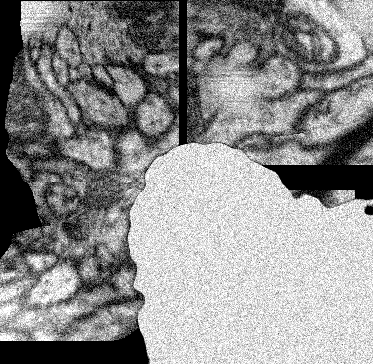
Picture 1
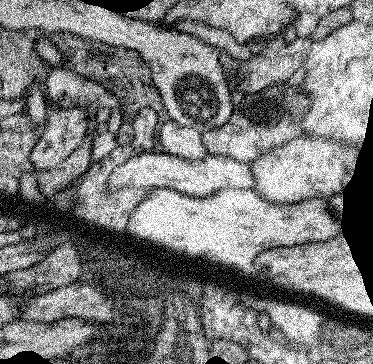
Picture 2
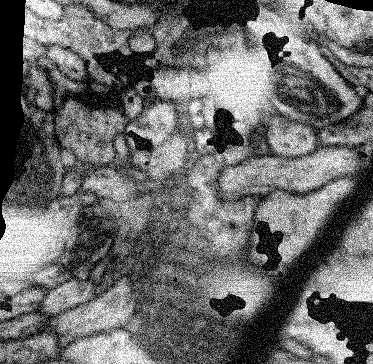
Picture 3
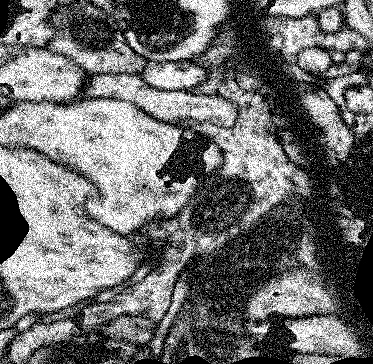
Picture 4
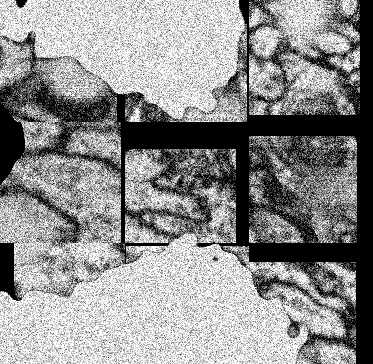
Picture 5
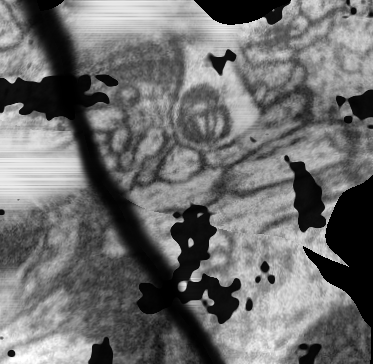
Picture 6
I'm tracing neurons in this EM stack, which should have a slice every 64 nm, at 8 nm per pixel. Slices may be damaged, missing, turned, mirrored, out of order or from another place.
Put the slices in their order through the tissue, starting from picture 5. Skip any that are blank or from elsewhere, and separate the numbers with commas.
5, 4, 2, 3, 6, 1

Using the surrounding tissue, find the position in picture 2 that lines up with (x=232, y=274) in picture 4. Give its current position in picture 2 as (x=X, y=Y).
(x=141, y=280)

